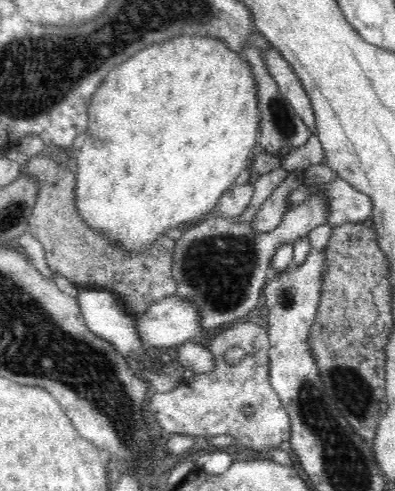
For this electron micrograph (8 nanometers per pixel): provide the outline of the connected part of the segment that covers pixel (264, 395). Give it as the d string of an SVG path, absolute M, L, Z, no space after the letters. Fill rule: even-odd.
M244 320L234 323L210 341L208 349L216 361L214 371L196 374L182 381L173 391L154 393L149 399L149 413L153 414L156 424L171 435L204 435L208 438L231 435L236 438L236 447L244 450L280 450L282 443L290 441L290 416L270 384L270 347L264 327ZM232 347L242 348L246 352L237 365L230 365L224 357L224 353ZM244 405L254 408L248 418L240 413Z

